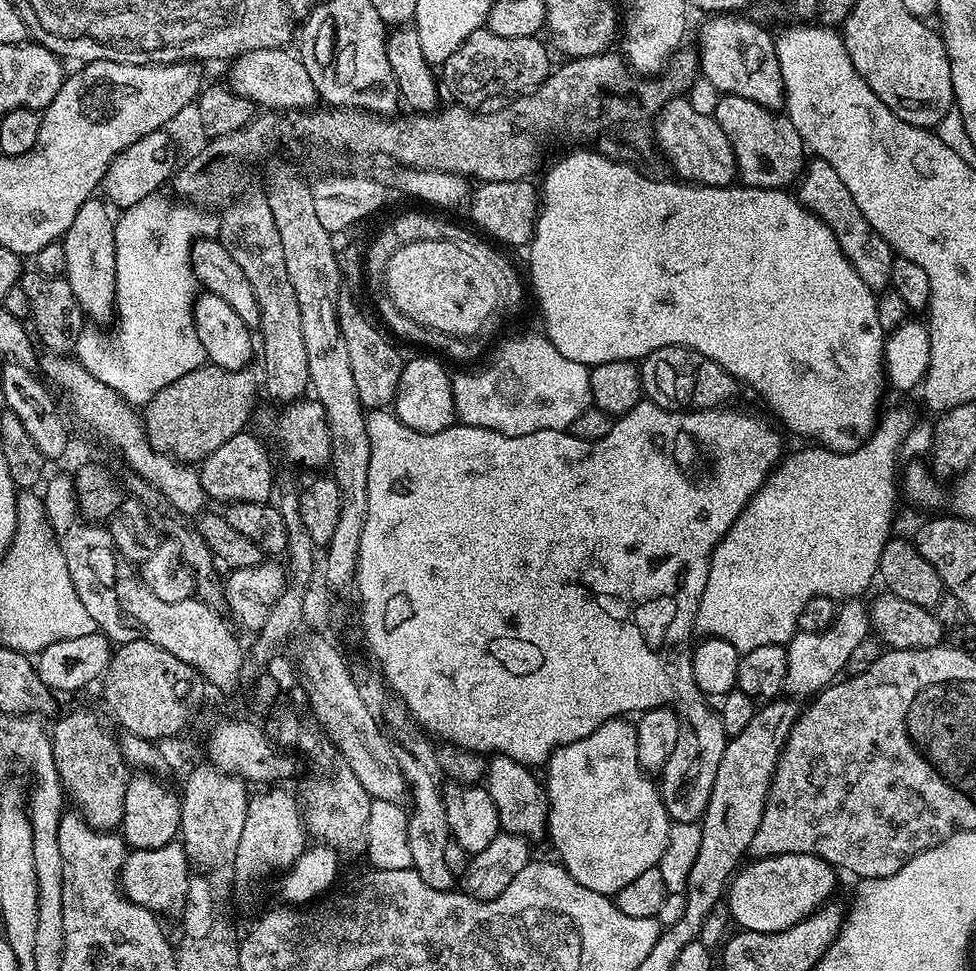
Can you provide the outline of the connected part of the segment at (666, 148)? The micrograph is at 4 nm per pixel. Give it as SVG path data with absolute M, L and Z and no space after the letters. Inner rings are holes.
M677 98L665 102L655 124L656 144L664 151L669 166L677 172L673 173L681 181L727 188L737 179L736 159L730 138L722 134L722 126L718 126L715 115L708 113L707 116L699 112L688 98Z

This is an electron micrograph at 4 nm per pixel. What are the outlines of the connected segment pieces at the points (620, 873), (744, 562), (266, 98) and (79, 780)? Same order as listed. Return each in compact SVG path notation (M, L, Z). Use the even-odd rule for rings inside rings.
M613 718L594 734L578 742L563 744L546 761L548 780L547 835L560 840L559 863L586 890L594 890L603 896L615 897L622 886L634 882L645 870L657 867L668 845L670 819L657 781L638 762L636 725L624 718Z
M896 404L890 412L886 412L883 413L876 431L869 436L867 442L853 452L830 452L819 446L804 446L808 448L794 453L793 456L785 455L781 459L778 467L764 481L764 485L753 494L740 517L733 522L728 533L718 541L716 549L712 551L712 561L708 567L708 577L706 578L706 590L702 590L702 598L696 611L694 628L697 633L704 632L700 634L705 637L717 636L722 638L726 642L730 642L730 646L734 646L742 654L754 650L758 646L787 645L798 631L797 624L803 607L811 599L824 596L835 602L843 602L864 594L860 592L866 591L871 586L872 579L874 581L877 579L882 550L893 535L892 515L896 512L896 488L898 492L896 463L900 460L900 447L904 444L904 435L916 424L916 408L912 404Z
M287 47L270 50L250 50L231 61L227 87L242 94L253 104L264 110L308 110L317 103L314 82L306 74L306 66L299 55Z
M76 708L68 712L56 725L51 725L52 753L54 754L54 766L58 770L60 785L70 797L81 816L91 828L101 830L119 829L124 817L124 803L126 802L126 786L130 779L130 765L124 760L120 749L120 741L117 733L112 733L106 725L100 721L100 716L92 708Z

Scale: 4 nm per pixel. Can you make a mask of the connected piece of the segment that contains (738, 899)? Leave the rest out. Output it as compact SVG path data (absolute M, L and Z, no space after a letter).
M778 854L761 856L751 862L753 864L745 863L733 875L726 889L726 905L729 914L736 919L737 929L745 932L781 932L802 922L833 899L832 891L836 888L838 872L822 858L810 854Z

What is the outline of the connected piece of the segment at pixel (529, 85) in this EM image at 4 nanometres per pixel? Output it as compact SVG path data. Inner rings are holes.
M482 27L447 60L442 66L442 80L452 87L452 96L457 105L468 106L473 102L472 92L489 92L492 96L515 98L533 92L548 77L548 48L536 36L526 38L502 38Z

